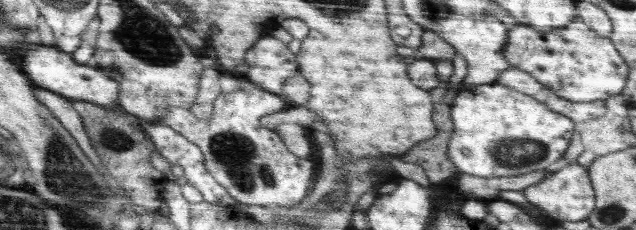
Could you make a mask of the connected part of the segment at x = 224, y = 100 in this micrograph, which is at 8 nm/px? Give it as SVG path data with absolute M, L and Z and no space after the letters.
M244 76L242 80L241 90L218 95L209 121L199 121L190 107L169 106L169 115L162 123L184 134L191 143L200 147L206 170L238 203L267 207L297 205L314 187L315 165L289 150L276 130L260 124L265 116L289 109L291 102L261 89Z

